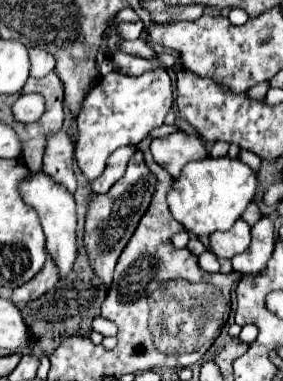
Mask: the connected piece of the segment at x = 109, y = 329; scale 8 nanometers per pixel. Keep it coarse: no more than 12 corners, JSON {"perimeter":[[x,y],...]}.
{"perimeter":[[94,319],[92,329],[106,335],[116,335],[116,325],[102,319]]}

